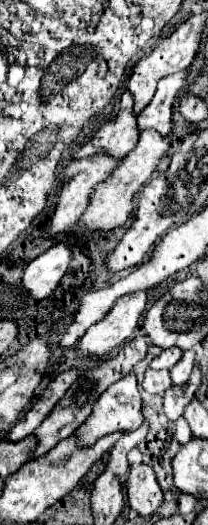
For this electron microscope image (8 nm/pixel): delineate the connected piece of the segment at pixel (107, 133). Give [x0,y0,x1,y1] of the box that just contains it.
[74,91,140,159]

